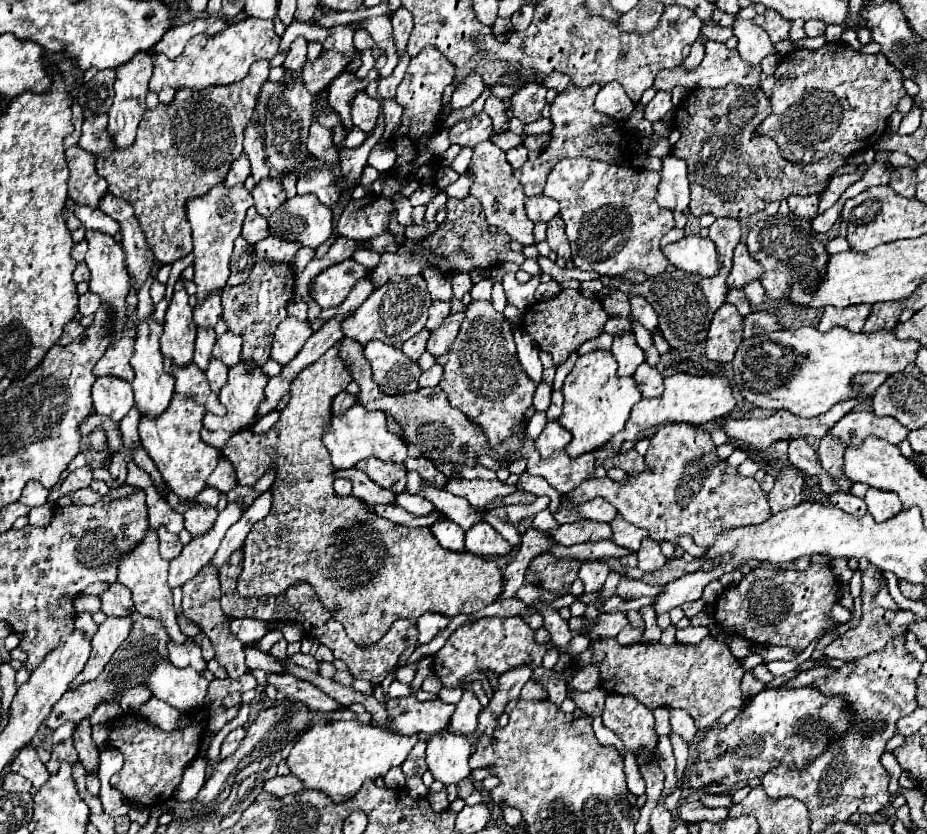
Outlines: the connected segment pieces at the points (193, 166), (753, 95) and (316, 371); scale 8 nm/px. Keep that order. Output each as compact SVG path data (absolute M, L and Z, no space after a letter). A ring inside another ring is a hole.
M260 60L240 82L210 86L200 92L178 90L170 106L158 104L154 110L144 112L136 140L126 150L118 150L108 142L106 114L84 120L78 144L98 154L98 174L108 182L108 190L116 198L126 200L134 208L148 248L160 264L172 264L192 252L186 202L222 184L232 162L242 154L244 128L252 120L256 94L268 78L268 70L268 60Z
M704 88L704 90L690 90L686 98L678 104L674 114L674 126L682 132L680 140L674 144L672 156L684 160L688 164L688 180L690 180L690 212L694 216L712 214L724 218L746 218L754 212L764 210L768 202L784 200L790 194L820 194L826 188L828 176L838 168L844 166L844 158L840 154L826 156L816 164L792 164L780 156L776 142L768 136L758 134L758 126L770 114L770 100L764 92L754 92L746 88Z
M336 346L330 348L320 360L304 368L294 378L290 402L282 410L280 420L268 432L254 434L252 430L238 430L226 440L220 454L232 462L240 486L254 486L270 470L276 474L270 488L272 510L268 512L268 518L252 526L242 546L244 568L236 582L238 594L242 598L278 596L298 582L310 584L324 608L344 624L348 638L352 638L358 646L368 648L376 644L398 618L414 622L426 612L438 612L452 618L456 614L472 614L492 604L502 592L502 572L490 558L444 550L430 534L430 528L406 528L392 524L368 510L368 506L354 494L338 496L332 490L334 468L330 464L330 454L322 444L322 434L328 432L336 394L340 394L350 382L352 378L338 358ZM346 514L354 514L352 522L346 522Z

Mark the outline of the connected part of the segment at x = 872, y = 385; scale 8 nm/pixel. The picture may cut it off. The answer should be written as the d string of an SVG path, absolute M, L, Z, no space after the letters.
M864 374L864 376L858 376L856 382L864 382L864 394L860 398L854 398L854 400L844 400L844 402L838 402L836 406L832 406L828 412L820 414L820 416L814 416L814 418L800 418L788 410L778 410L774 412L772 416L768 418L740 418L740 420L734 420L734 418L720 418L720 420L714 420L714 422L706 422L706 424L700 424L700 430L708 430L708 434L712 434L716 428L722 428L730 440L734 440L736 444L740 446L746 446L748 450L764 450L772 444L776 444L778 440L796 440L800 436L804 438L824 438L828 434L828 430L844 416L848 414L856 404L860 404L864 398L872 396L874 390L884 382L884 374Z

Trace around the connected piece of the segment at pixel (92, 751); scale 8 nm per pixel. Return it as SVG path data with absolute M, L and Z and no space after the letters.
M88 718L82 720L82 722L76 726L74 746L76 746L76 750L78 750L78 760L86 766L86 772L88 772L88 774L98 772L100 752L98 752L96 742L94 742L92 736L90 736L90 722L88 722Z

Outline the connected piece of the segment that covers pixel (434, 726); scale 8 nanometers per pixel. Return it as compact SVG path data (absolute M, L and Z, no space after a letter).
M414 696L388 698L386 700L386 730L394 734L436 734L448 726L454 704L444 704L442 700L420 702Z

